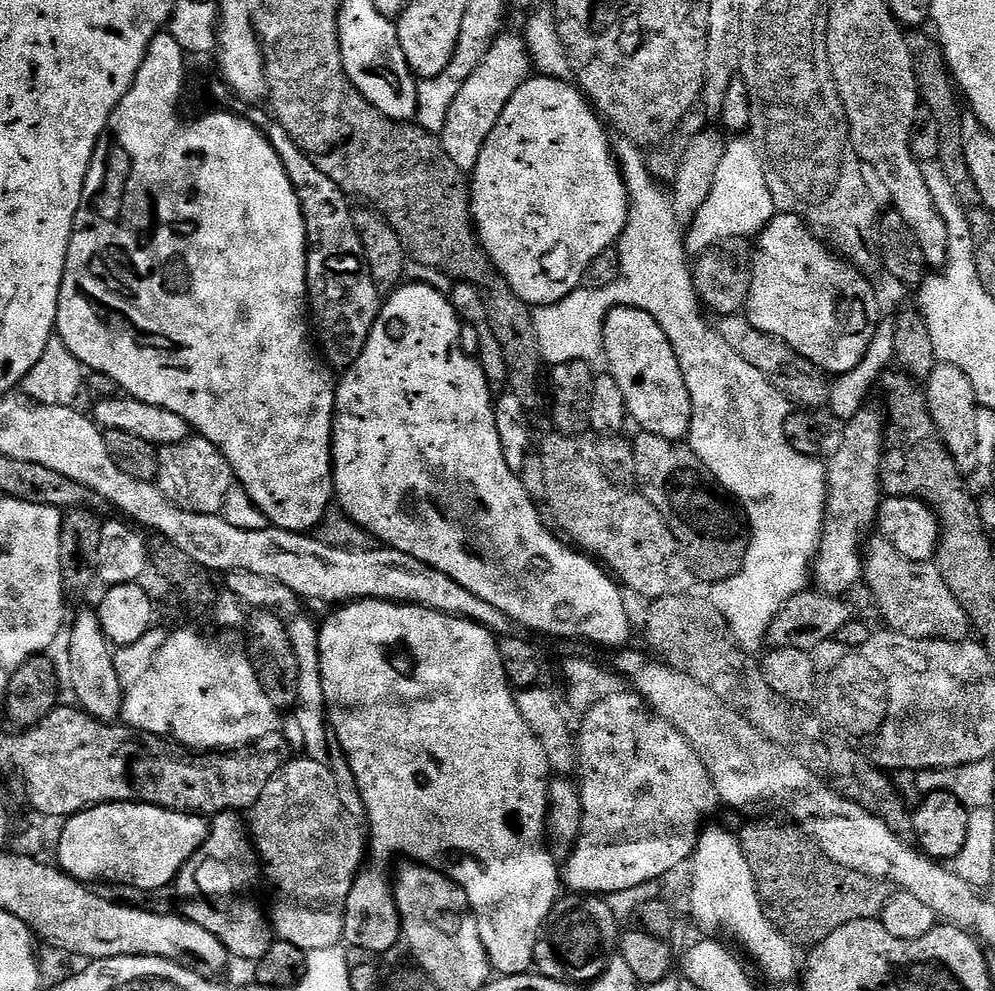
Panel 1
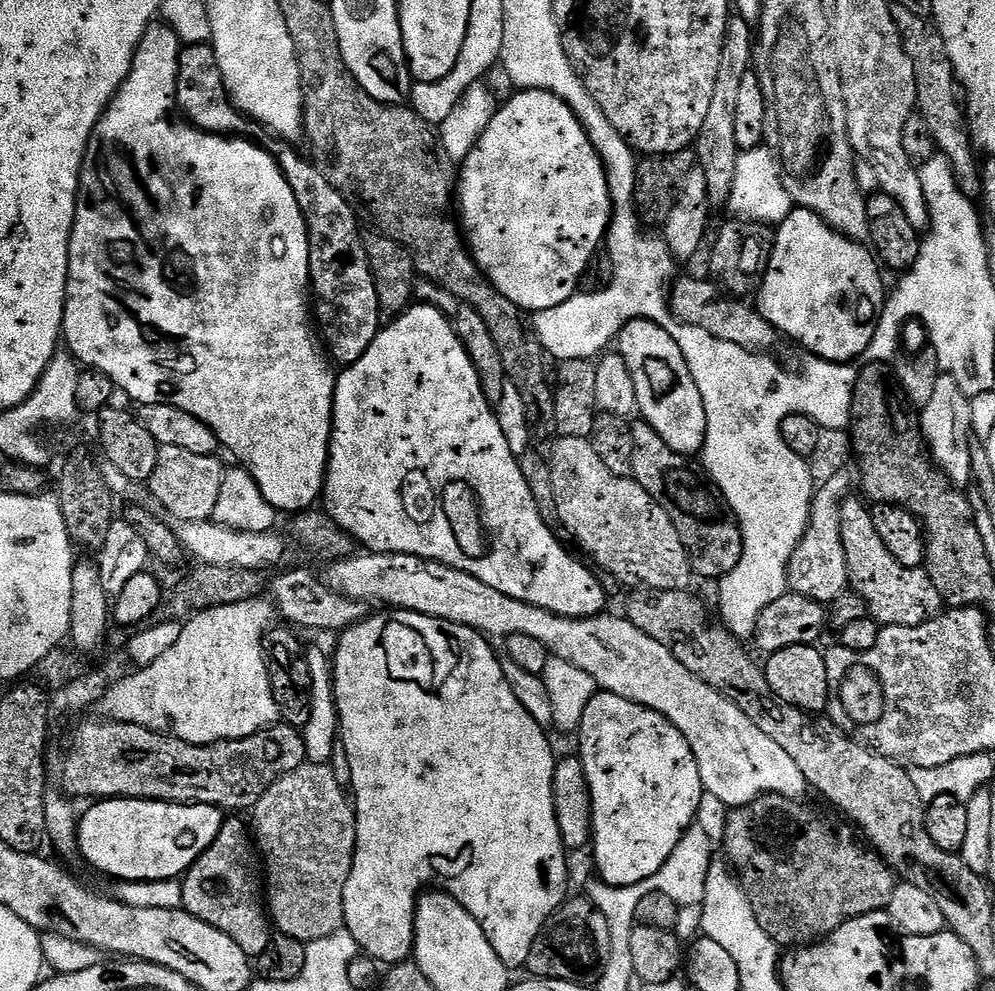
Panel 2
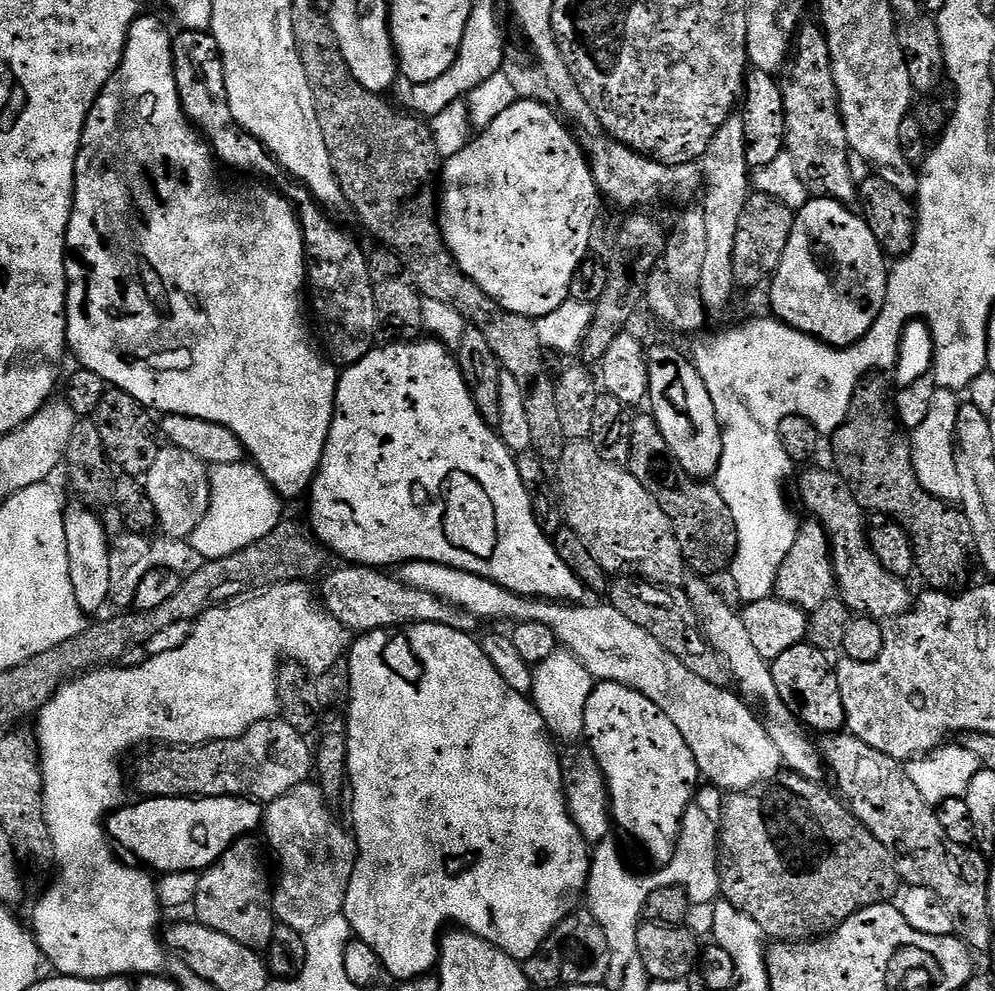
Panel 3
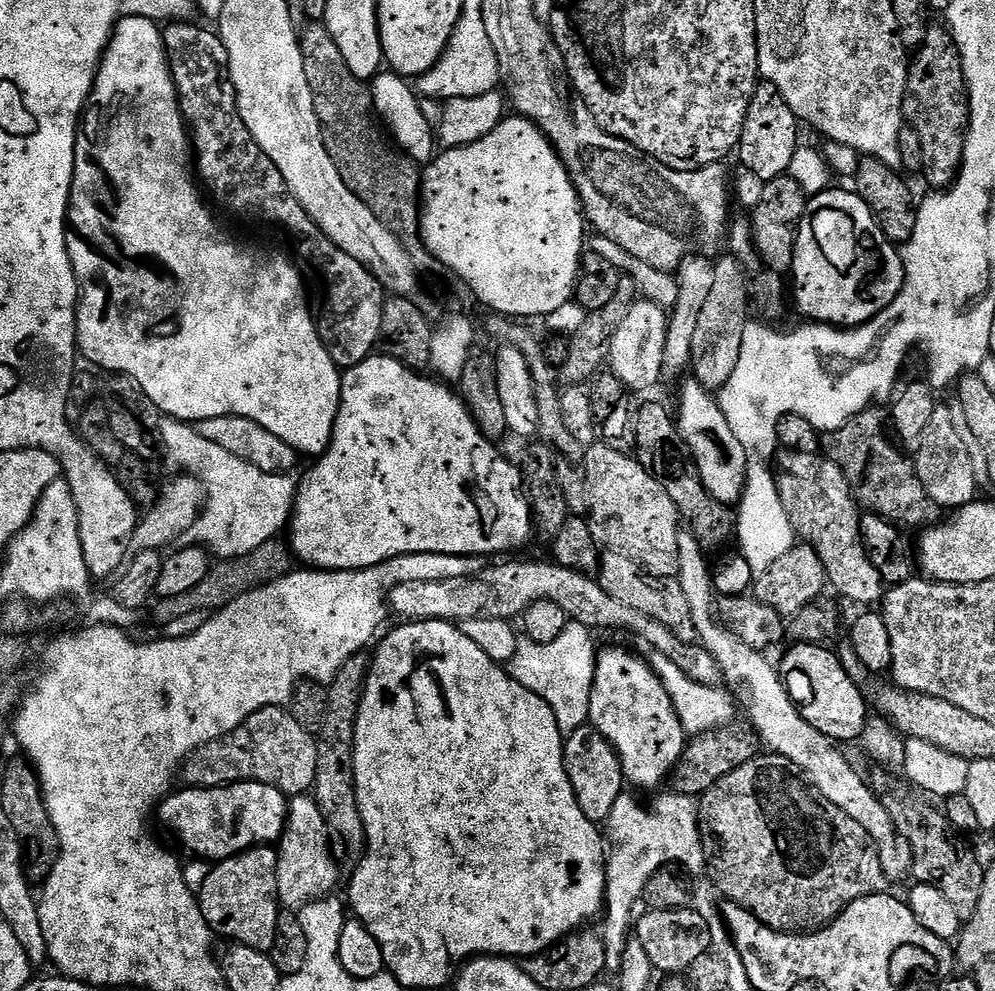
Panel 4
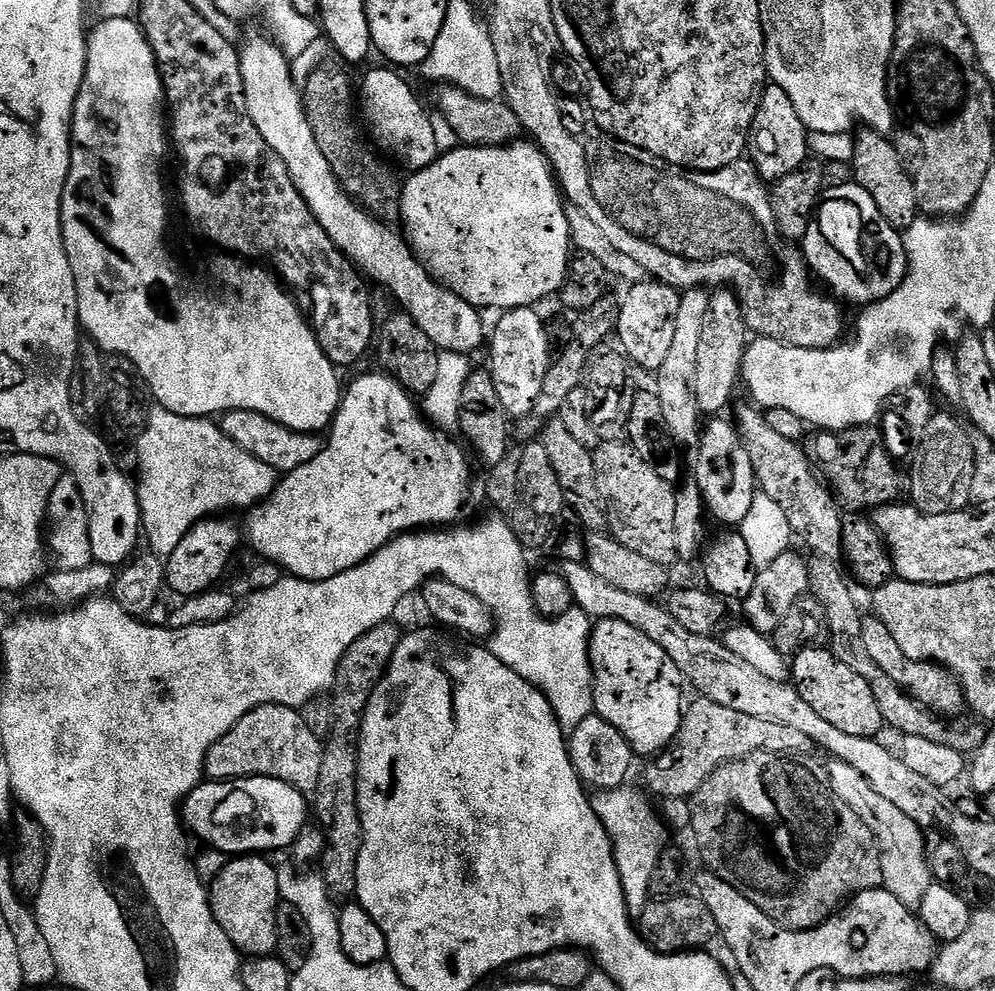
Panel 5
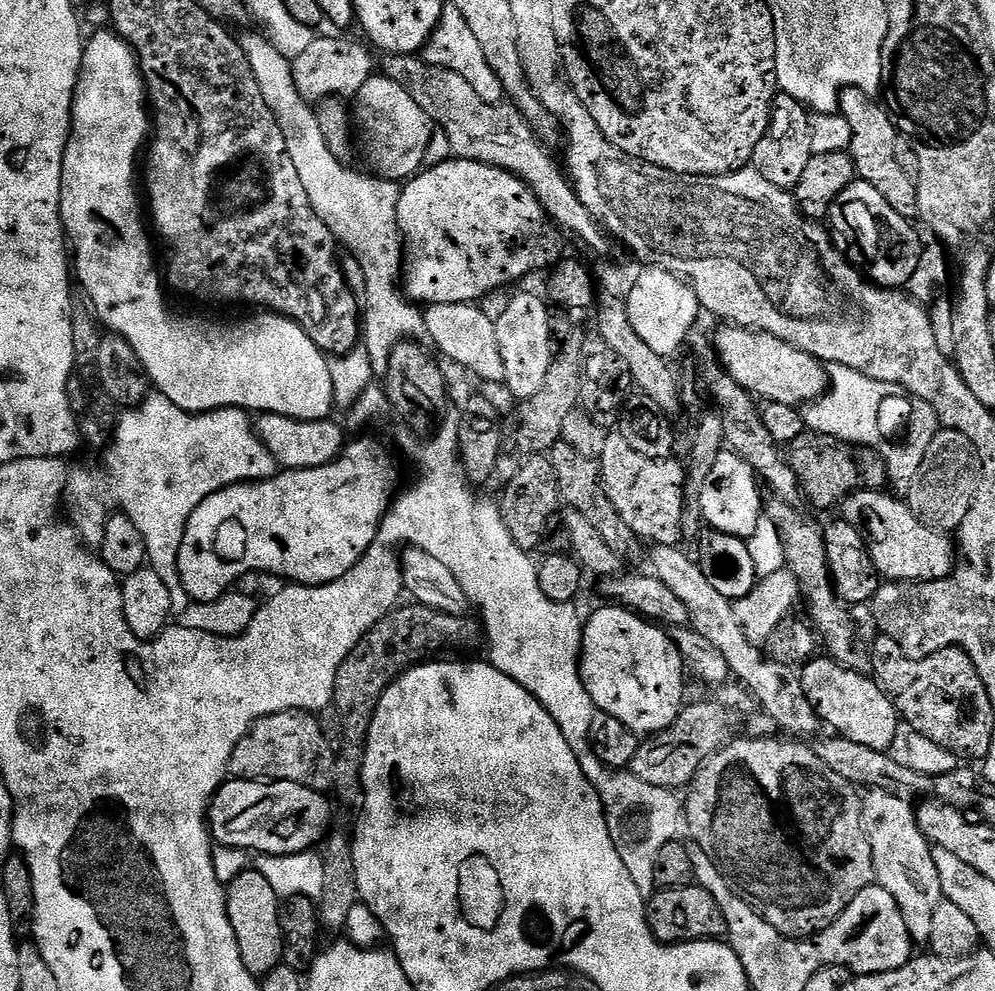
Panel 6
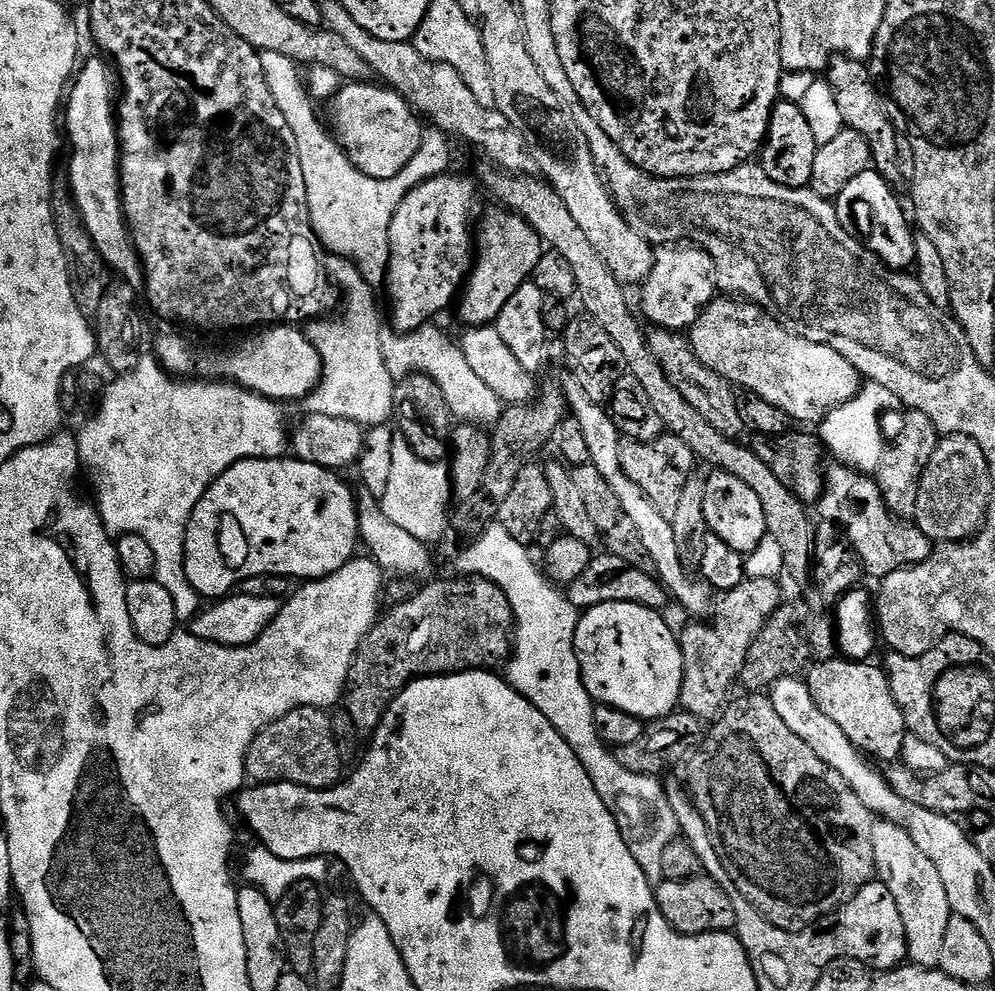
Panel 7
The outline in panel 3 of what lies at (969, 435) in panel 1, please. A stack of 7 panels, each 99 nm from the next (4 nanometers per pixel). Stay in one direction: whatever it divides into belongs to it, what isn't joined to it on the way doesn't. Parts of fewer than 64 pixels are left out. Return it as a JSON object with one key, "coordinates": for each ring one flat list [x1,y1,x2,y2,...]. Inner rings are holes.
{"coordinates":[[937,388,922,426,913,428,910,432,912,461,914,470,918,474,918,482,922,482,924,489,934,498,949,502,960,502,966,496,966,491,964,491,966,476,962,471,961,461,958,459,956,438,956,419,962,400,961,397,956,396,959,395,953,389],[960,468,962,473,960,473]]}

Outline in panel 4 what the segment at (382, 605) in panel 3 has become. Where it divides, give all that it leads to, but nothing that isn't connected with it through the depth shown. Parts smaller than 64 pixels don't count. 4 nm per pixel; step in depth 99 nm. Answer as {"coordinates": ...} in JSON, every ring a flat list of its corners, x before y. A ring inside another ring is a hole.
{"coordinates":[[508,560,505,564,496,564,493,568,481,567,480,571,462,578,446,578,430,582,402,582,395,584,388,593,387,603,391,611,396,612,404,622,418,620,446,620,459,622,473,620,479,616,498,618,509,622,523,617,524,611,534,602,549,600,558,602,566,610,569,621,584,624,587,628,625,628,634,632,650,644,655,653,670,658,686,675,699,684,715,685,721,679,716,659,699,643,684,644,662,622,646,614,638,614,631,606,610,598,606,590,593,577,584,576,574,570,566,570,560,564,544,560]]}

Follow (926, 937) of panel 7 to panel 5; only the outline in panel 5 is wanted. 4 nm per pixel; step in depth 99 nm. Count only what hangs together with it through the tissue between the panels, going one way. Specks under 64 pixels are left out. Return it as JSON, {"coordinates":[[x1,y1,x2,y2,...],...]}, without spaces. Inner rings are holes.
{"coordinates":[[829,759,827,787,840,801,846,802,854,814,866,822,867,828,874,834,876,849,879,850,879,862,882,867,882,886,893,894,898,902,907,908,919,909,922,898,926,896,934,877,929,870,927,858,927,841,923,829,920,829,912,818,899,810,878,794,854,766,846,766,846,762]]}

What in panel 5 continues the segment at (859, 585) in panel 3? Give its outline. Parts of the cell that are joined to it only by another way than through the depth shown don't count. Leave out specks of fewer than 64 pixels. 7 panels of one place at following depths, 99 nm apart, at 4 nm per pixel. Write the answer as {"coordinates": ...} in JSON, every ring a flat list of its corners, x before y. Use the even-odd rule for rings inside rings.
{"coordinates":[[745,402,736,412,734,417,736,433,742,438,746,446,746,454,750,454,750,462,756,471,756,483,759,491,765,497,778,502,782,514,786,514,786,522,790,522,793,537,798,538,817,557,824,557,833,562,839,561,842,556,842,522,844,516,839,504,836,503,831,488,818,475,817,469,808,458,807,451,797,441,787,440,779,436,775,430,768,425,767,415,759,407]]}

